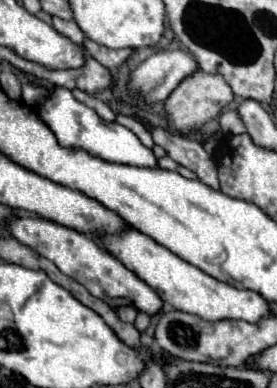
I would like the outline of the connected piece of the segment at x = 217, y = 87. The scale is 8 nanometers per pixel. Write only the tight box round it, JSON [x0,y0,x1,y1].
[166,68,234,132]

